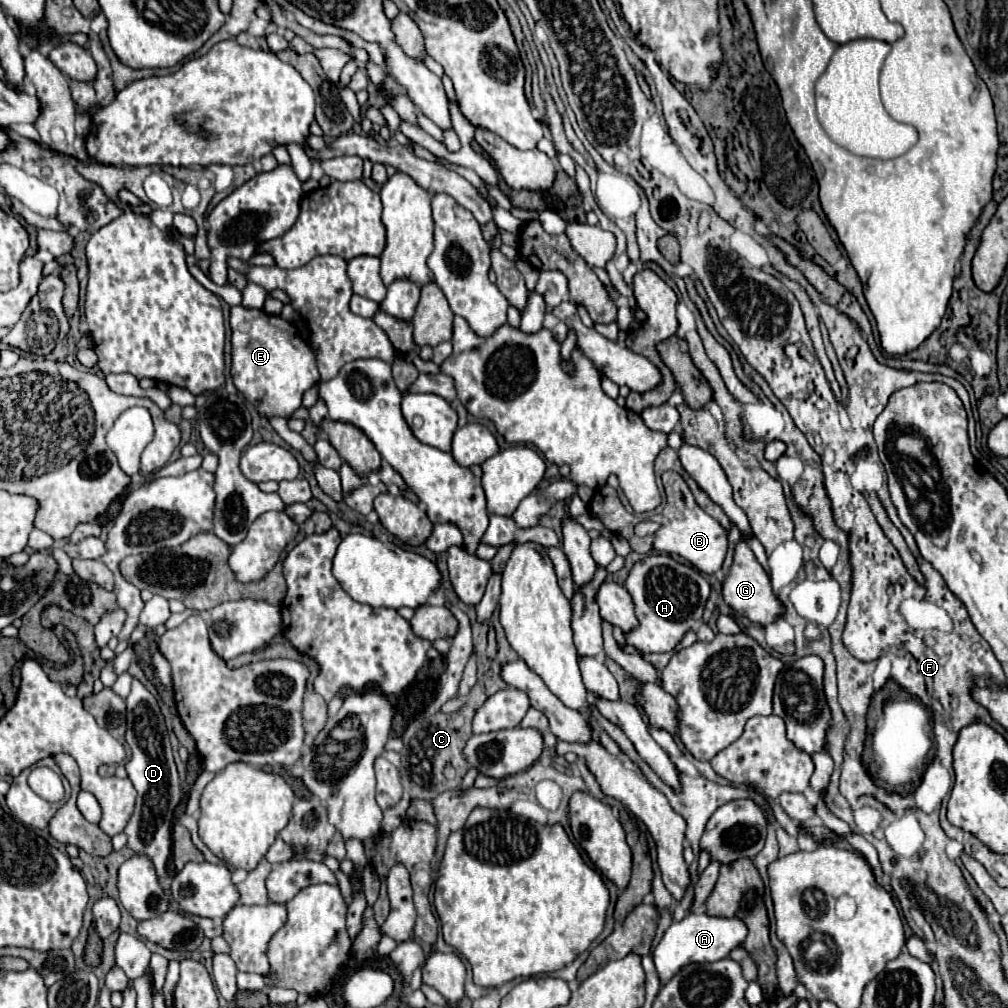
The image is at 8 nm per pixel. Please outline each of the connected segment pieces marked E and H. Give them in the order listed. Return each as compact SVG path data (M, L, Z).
M241 305L230 308L229 323L231 327L231 378L235 388L255 406L255 410L265 416L289 418L299 406L305 390L319 382L319 372L315 366L315 356L311 354L305 338L299 330L283 320L281 316L269 316L263 310L245 308Z
M653 554L635 562L623 586L631 594L639 620L637 628L625 634L625 642L635 646L641 654L671 652L681 642L683 634L703 618L705 602L709 598L709 582L695 568L679 564L667 554Z

